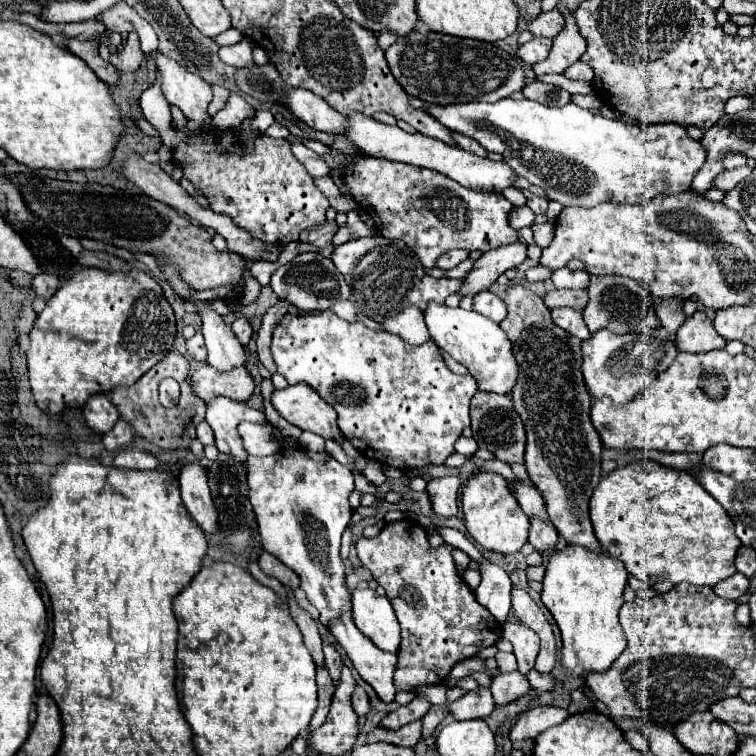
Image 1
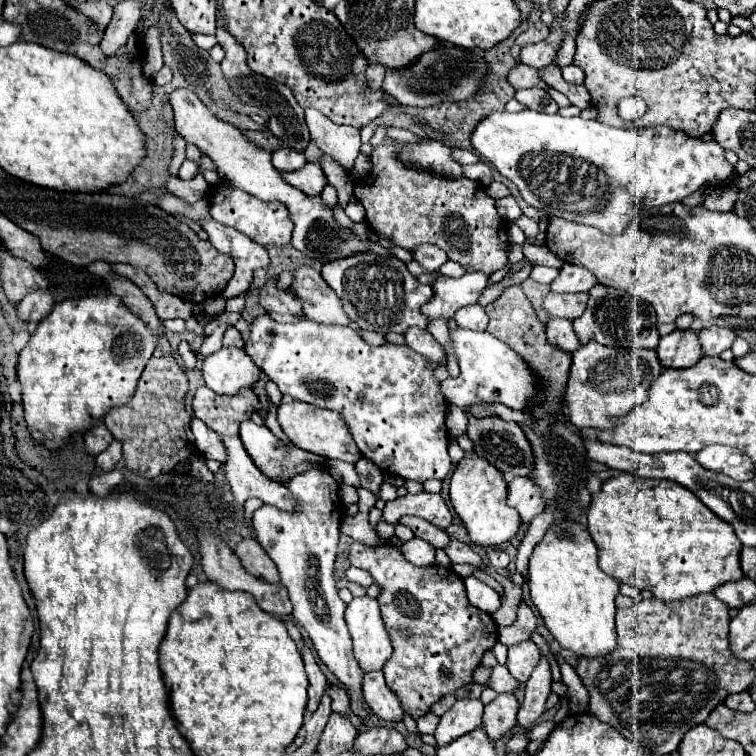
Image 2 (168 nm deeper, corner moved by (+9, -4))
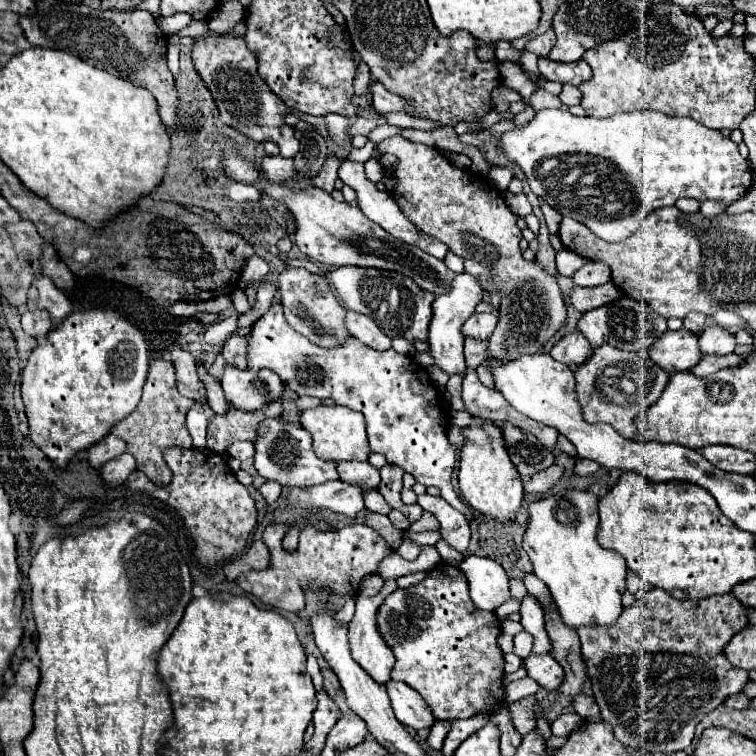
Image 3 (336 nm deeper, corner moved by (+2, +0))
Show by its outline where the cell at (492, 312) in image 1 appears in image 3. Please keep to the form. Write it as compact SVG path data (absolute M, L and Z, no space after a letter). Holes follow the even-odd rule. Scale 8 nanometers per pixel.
M472 313L462 325L462 333L474 339L490 339L498 319L494 313Z

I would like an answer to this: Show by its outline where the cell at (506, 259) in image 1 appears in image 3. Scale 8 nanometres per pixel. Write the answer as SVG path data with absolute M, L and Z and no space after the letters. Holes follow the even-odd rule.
M460 273L452 279L452 285L446 293L438 295L432 303L432 321L430 321L430 353L432 357L436 359L436 365L440 369L444 369L448 375L452 373L464 373L466 371L466 363L464 363L464 353L462 353L462 347L464 347L464 335L462 335L462 323L474 313L476 305L482 301L482 285L476 277L468 275L468 273Z

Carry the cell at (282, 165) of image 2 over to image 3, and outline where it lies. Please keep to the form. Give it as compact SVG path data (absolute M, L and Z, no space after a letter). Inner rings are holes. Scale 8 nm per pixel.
M210 33L208 39L198 39L194 43L192 59L208 89L212 91L214 101L220 109L220 119L226 125L240 129L254 141L276 141L282 157L294 157L298 153L298 139L294 137L292 127L282 119L288 107L268 89L268 85L264 85L262 77L256 71L256 59L252 53L248 53L242 37L234 37L232 33L226 33L224 37Z

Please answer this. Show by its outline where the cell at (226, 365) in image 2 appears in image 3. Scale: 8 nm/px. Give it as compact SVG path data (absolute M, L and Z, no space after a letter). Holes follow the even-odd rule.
M224 365L222 389L230 407L254 411L268 401L276 401L282 395L282 381L270 369L238 369Z

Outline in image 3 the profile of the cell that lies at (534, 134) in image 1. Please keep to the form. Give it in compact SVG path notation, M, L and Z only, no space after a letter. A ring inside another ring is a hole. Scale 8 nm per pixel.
M540 109L540 113L536 111L534 119L526 125L516 125L512 131L506 131L502 133L500 137L500 147L504 151L504 155L518 163L520 169L524 171L526 175L526 181L530 183L530 189L540 197L544 199L550 207L554 207L560 215L566 215L566 217L572 217L580 223L584 223L586 227L590 227L598 237L602 237L604 241L624 241L626 237L630 237L642 223L642 219L658 209L658 207L668 207L668 205L674 205L676 199L680 197L694 197L698 201L706 201L706 199L720 199L724 201L726 205L738 201L746 191L748 191L748 185L752 185L752 173L750 173L750 165L746 159L740 157L738 153L738 145L730 139L730 137L724 137L720 131L714 131L714 129L708 129L696 121L692 121L690 117L684 117L684 119L674 119L674 117L668 117L660 111L632 111L632 113L616 113L608 119L596 119L596 117L576 117L572 115L570 111L562 111L562 109Z

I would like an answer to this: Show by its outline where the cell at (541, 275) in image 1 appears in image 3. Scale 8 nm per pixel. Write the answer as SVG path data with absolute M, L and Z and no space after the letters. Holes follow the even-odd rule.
M562 249L556 253L556 269L558 269L558 275L566 275L570 277L576 269L580 269L588 259L568 251L568 249Z

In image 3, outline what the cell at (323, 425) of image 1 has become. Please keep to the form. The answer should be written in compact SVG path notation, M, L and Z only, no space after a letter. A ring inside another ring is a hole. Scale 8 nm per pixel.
M318 405L312 409L300 411L300 423L312 435L314 453L320 459L366 461L370 455L370 447L366 439L366 421L358 411L352 411L342 405Z

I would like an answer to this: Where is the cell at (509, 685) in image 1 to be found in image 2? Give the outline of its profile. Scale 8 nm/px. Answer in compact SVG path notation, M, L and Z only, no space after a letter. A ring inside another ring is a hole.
M501 693L485 707L483 729L491 741L497 741L517 725L517 709L519 703L513 693Z

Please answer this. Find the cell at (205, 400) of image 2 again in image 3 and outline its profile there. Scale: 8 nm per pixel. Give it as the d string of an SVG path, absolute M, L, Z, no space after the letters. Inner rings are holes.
M270 401L256 411L228 407L226 413L214 415L208 423L208 449L222 453L232 441L254 441L258 423L266 417L280 417L280 413L280 401Z

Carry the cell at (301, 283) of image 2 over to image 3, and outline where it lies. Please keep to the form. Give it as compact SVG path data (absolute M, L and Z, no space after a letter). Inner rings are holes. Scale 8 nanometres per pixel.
M346 311L344 325L364 345L368 345L372 349L380 349L380 351L390 349L390 339L380 331L380 327L368 315L354 313L354 311Z

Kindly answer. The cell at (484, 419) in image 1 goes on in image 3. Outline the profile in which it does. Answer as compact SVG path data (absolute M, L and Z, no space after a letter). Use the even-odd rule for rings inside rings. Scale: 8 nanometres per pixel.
M504 421L500 423L500 431L504 435L504 445L508 455L522 477L530 477L538 471L548 469L554 463L552 453L532 435L524 435L522 429Z

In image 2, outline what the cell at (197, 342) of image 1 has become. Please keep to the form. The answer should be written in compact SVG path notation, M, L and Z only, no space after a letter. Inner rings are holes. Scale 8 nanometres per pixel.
M219 325L209 337L205 337L205 341L203 341L201 349L199 349L197 359L203 359L203 357L215 353L217 349L221 349L221 339L223 339L223 335L225 335L225 329L229 329L229 325Z

